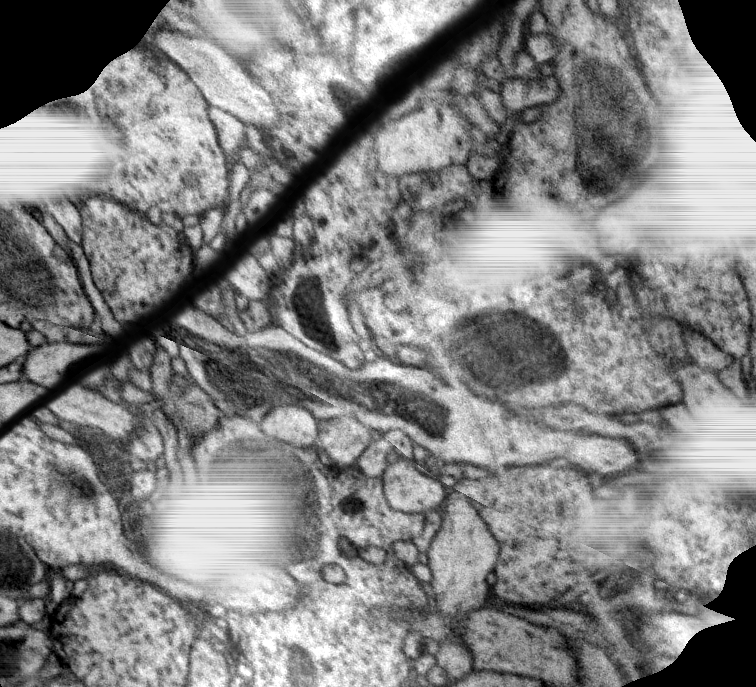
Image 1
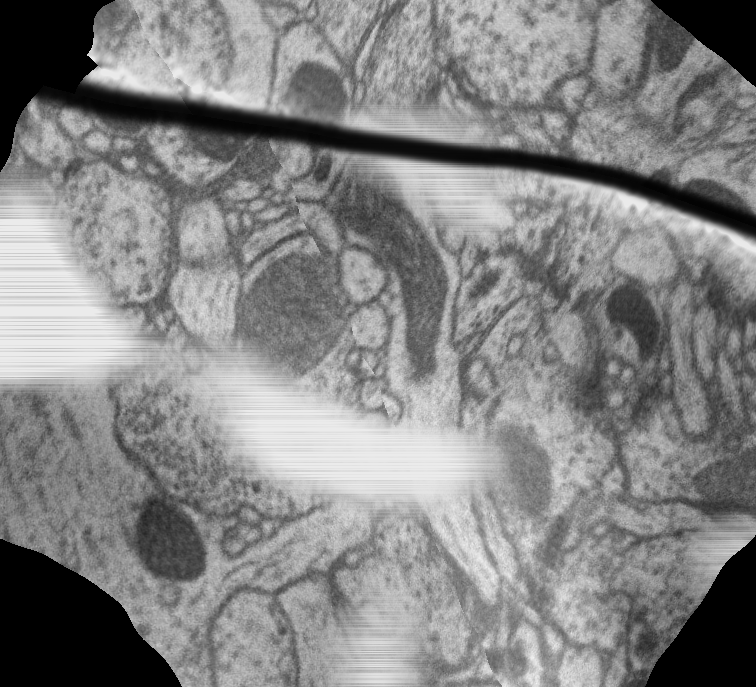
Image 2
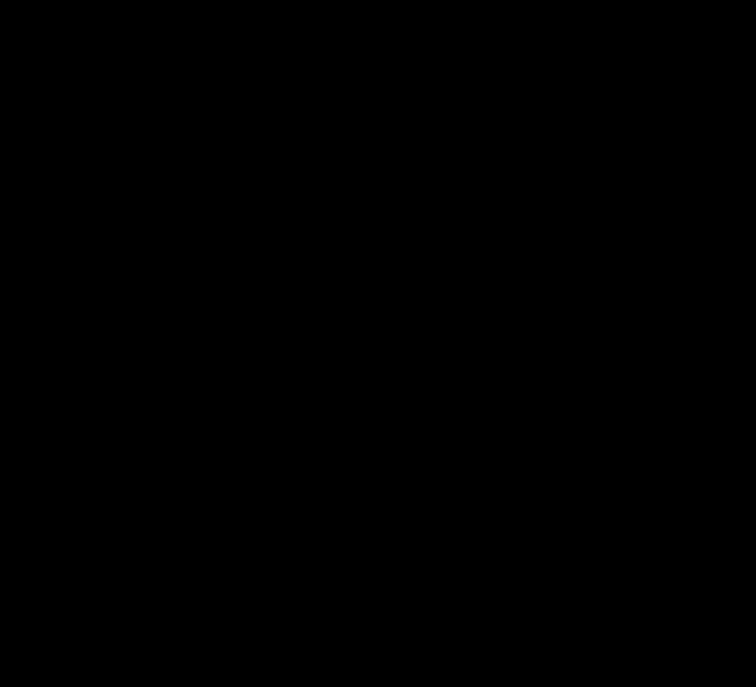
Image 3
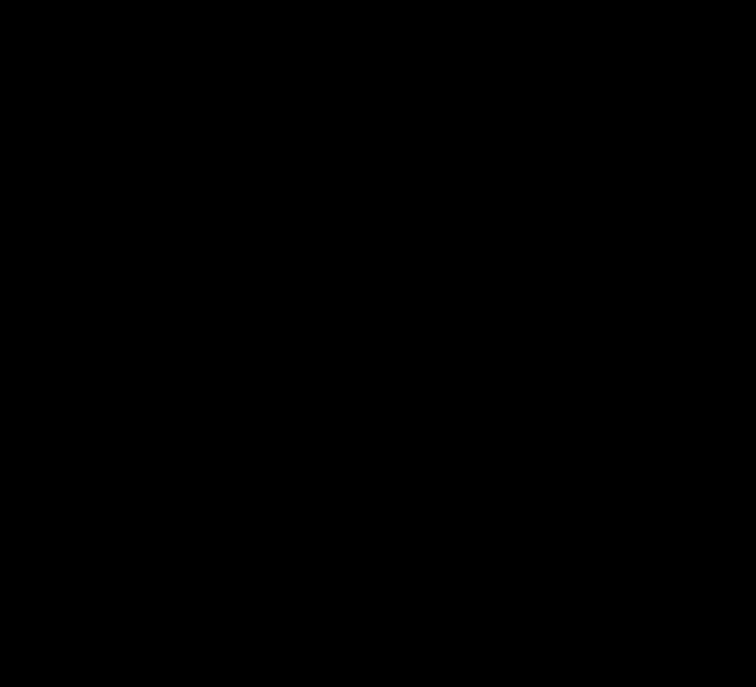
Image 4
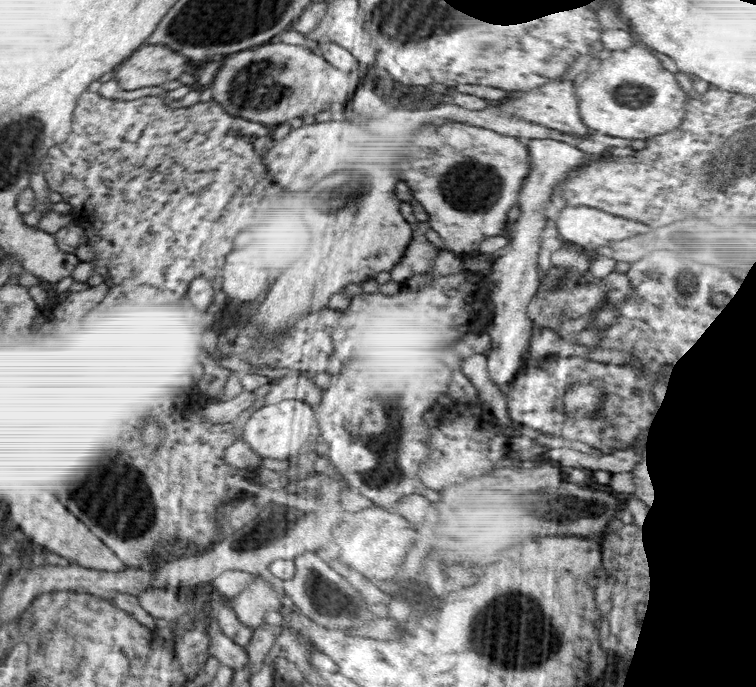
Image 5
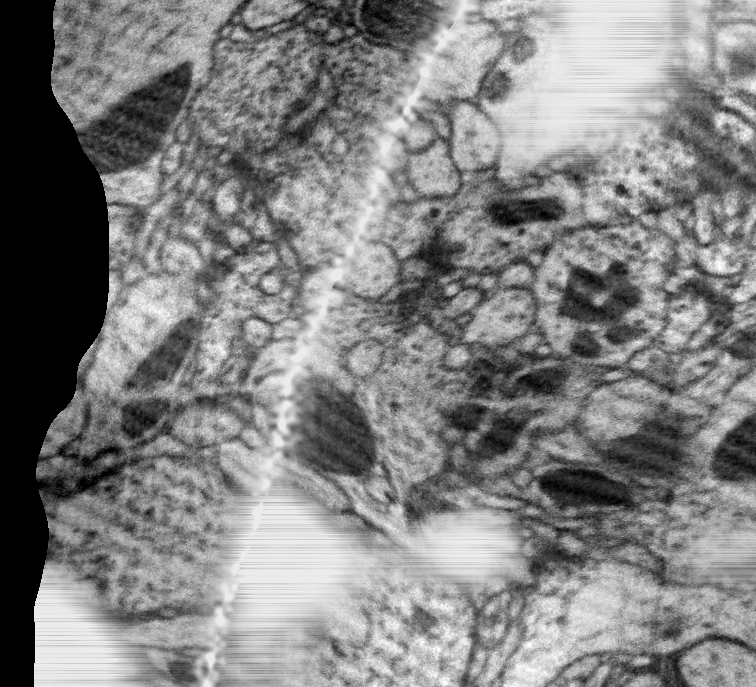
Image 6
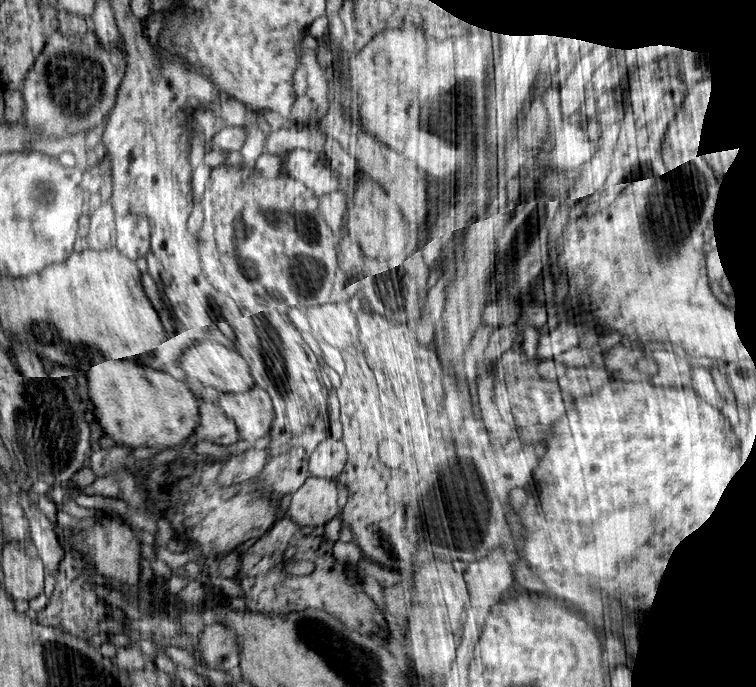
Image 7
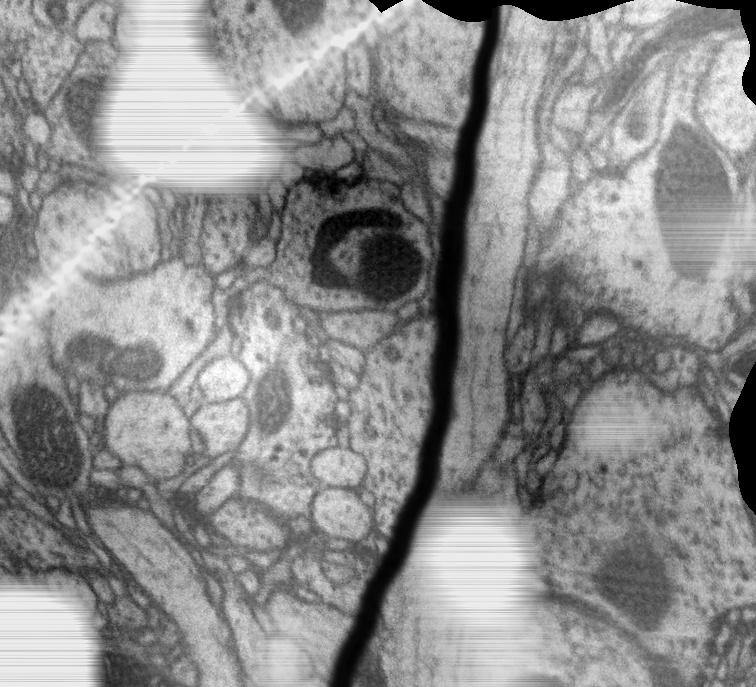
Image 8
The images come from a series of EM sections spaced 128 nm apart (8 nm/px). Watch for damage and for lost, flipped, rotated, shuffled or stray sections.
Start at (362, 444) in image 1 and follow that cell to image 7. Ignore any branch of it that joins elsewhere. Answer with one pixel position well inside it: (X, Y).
(254, 412)

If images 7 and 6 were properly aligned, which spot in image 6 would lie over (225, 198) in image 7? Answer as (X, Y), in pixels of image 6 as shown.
(650, 241)

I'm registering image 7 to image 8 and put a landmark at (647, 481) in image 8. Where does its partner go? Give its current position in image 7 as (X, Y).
(641, 484)

